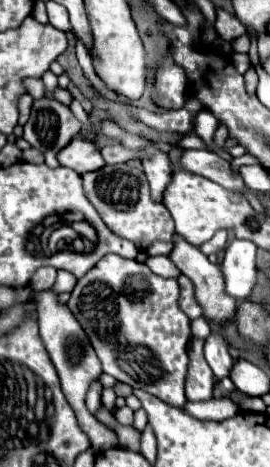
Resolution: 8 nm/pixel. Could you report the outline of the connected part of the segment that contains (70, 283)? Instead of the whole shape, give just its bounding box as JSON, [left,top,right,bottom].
[51,270,77,294]

